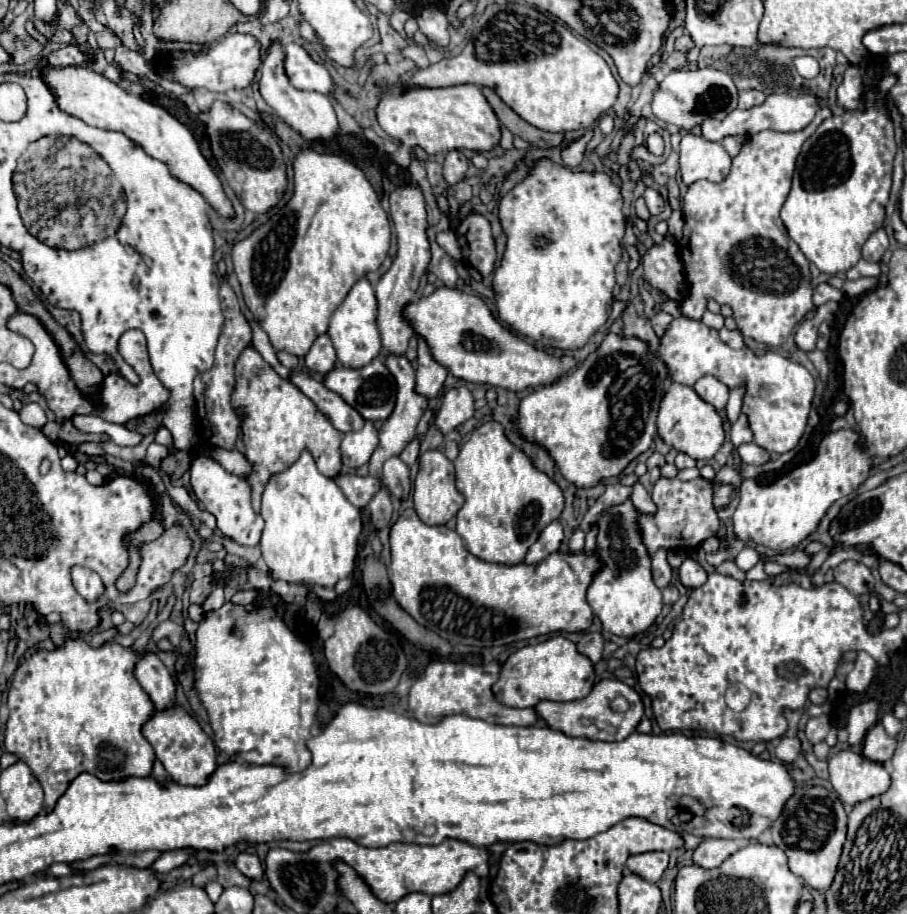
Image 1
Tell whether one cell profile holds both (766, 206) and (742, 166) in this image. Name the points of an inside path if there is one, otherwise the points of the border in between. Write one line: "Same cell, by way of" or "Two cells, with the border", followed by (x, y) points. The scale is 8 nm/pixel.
Same cell, by way of (772, 194)

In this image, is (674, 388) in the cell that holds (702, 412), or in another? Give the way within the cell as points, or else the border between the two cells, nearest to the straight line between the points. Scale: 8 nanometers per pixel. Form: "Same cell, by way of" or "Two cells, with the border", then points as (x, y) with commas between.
Same cell, by way of (692, 397)

